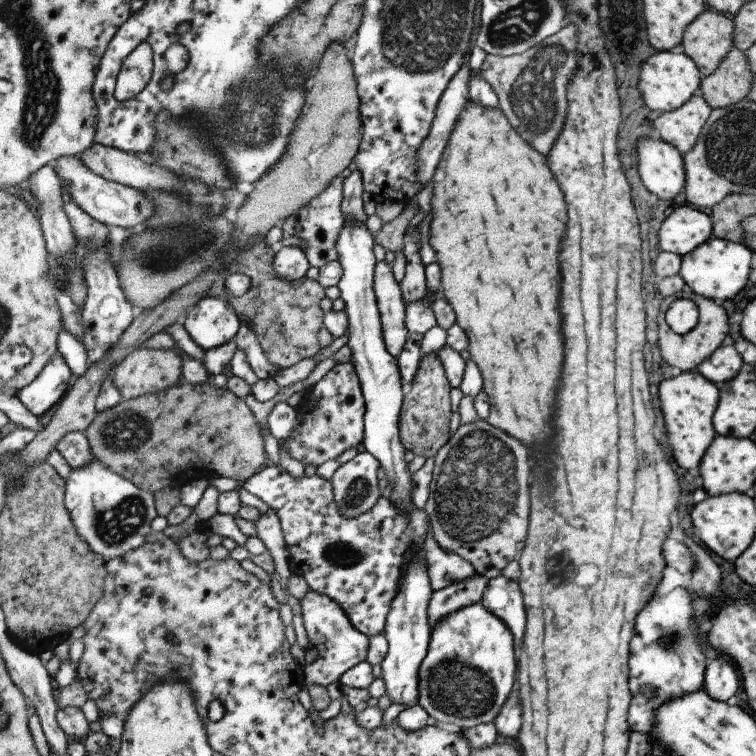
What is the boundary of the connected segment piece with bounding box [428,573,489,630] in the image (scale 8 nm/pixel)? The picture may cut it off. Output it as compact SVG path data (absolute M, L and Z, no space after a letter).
M477 573L466 581L457 580L447 588L434 591L428 612L433 630L443 619L453 613L481 603L488 582L486 577Z

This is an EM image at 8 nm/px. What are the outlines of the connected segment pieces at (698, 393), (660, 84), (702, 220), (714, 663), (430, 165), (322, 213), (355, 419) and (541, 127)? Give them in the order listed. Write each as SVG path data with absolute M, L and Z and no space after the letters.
M695 370L681 372L675 377L663 380L663 382L659 384L658 390L659 406L661 406L661 412L663 412L663 424L665 428L663 439L665 440L665 444L667 444L670 455L683 470L687 471L689 468L697 468L705 449L716 435L712 427L712 414L715 412L715 407L718 403L717 387L710 380L703 378L703 376Z
M657 51L639 64L637 90L641 92L645 110L657 112L672 111L685 104L691 95L696 94L700 83L700 72L691 57L683 52Z
M685 204L673 208L669 216L660 223L658 232L657 244L659 244L659 250L682 257L712 236L712 226L709 216L705 215L703 210L694 210L691 209L691 205Z
M722 656L713 658L705 667L703 692L714 701L722 703L733 701L739 688L738 676L739 672L730 660Z
M468 64L463 65L459 74L454 76L450 86L443 93L430 134L422 142L418 152L418 182L423 187L433 181L435 171L443 158L445 147L449 144L459 115L471 100L469 85L472 74Z
M339 175L337 179L331 182L330 186L317 198L311 200L301 211L287 219L280 226L285 236L293 236L293 238L301 238L305 240L308 259L313 267L321 268L325 264L337 261L339 258L337 243L340 234L348 223L345 218L342 202L344 199L344 178Z
M352 362L336 364L318 383L308 392L303 393L296 406L297 424L295 425L292 437L286 438L288 451L291 456L302 462L305 466L321 466L327 460L339 458L345 450L361 446L365 436L366 400L362 389L362 384L357 374L355 365Z
M571 23L523 54L500 57L486 55L481 76L498 94L500 107L511 124L541 154L549 154L561 134L568 115L567 89L577 68L578 32Z

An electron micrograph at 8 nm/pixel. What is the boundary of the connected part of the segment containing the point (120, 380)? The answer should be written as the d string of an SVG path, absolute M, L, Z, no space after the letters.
M175 347L137 349L119 364L114 381L124 398L129 400L174 387L183 378L181 372L183 372L183 358L179 356Z

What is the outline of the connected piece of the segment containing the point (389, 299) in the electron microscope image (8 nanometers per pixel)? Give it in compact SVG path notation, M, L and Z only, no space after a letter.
M384 260L376 265L374 289L382 312L386 345L397 359L406 347L411 332L406 323L407 304L403 296L402 286L395 280L391 265Z

